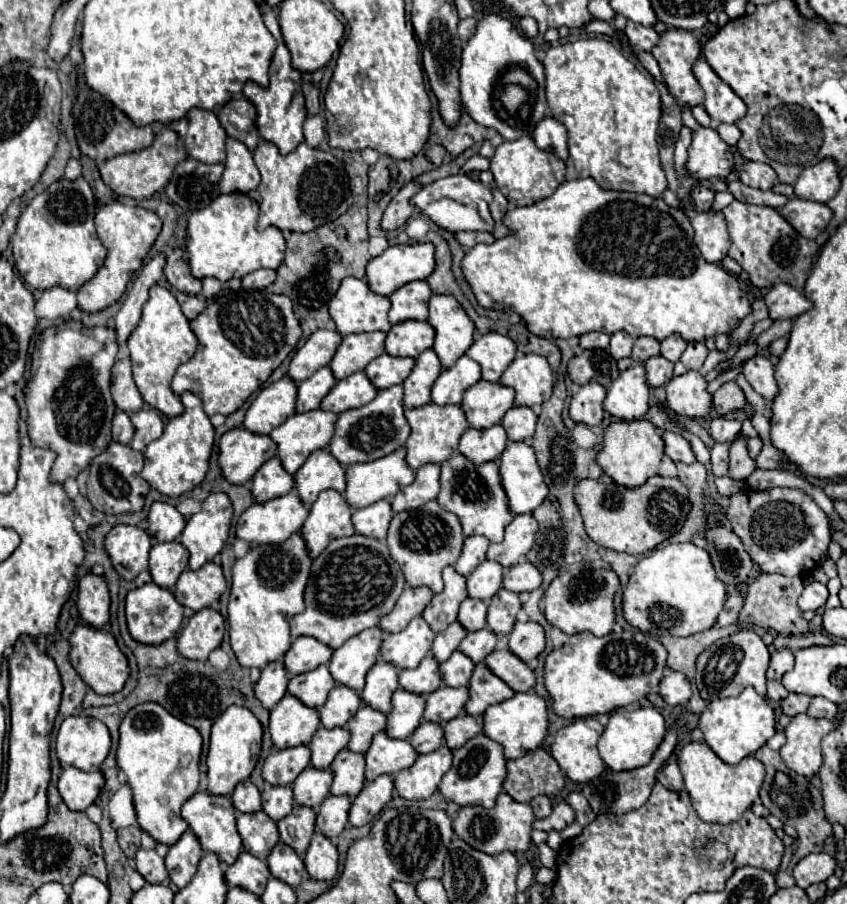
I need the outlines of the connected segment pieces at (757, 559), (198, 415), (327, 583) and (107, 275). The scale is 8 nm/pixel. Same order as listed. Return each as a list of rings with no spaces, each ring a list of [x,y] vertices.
[[[771,488],[765,492],[741,492],[731,496],[731,504],[725,510],[725,518],[729,520],[733,532],[743,540],[747,554],[763,572],[777,572],[783,576],[807,576],[811,574],[827,556],[827,546],[831,542],[827,514],[807,496],[803,490],[795,488]]]
[[[183,392],[181,402],[185,406],[185,412],[171,418],[165,424],[165,430],[161,438],[151,442],[143,456],[145,456],[145,466],[141,470],[143,480],[157,492],[169,496],[169,498],[179,498],[185,492],[191,492],[195,486],[201,484],[209,470],[209,454],[215,442],[215,430],[213,424],[209,422],[209,416],[203,412],[203,402],[191,394]]]
[[[353,534],[347,538],[335,538],[327,546],[327,550],[323,550],[313,560],[309,582],[305,588],[305,612],[291,618],[291,622],[289,622],[291,636],[293,638],[313,636],[319,642],[323,642],[325,646],[329,646],[331,650],[337,650],[351,636],[355,636],[367,628],[379,626],[379,620],[393,610],[403,588],[405,588],[403,572],[401,572],[399,564],[389,556],[385,540],[375,540],[375,538],[367,538],[361,534]]]
[[[115,200],[99,208],[95,216],[95,228],[97,228],[99,240],[103,242],[103,246],[107,246],[109,252],[107,252],[105,264],[99,268],[95,278],[91,278],[91,282],[85,282],[77,290],[79,308],[85,312],[99,312],[115,304],[123,296],[127,282],[131,280],[131,272],[137,272],[143,266],[145,254],[149,252],[149,248],[153,246],[155,238],[161,232],[161,220],[151,210],[145,210],[141,206],[129,206]]]

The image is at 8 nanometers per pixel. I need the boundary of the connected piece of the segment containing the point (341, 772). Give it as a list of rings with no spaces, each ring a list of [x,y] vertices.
[[[341,750],[335,760],[331,762],[331,772],[333,772],[333,784],[331,792],[333,796],[349,796],[355,798],[363,784],[365,784],[365,756],[355,754],[351,750]]]

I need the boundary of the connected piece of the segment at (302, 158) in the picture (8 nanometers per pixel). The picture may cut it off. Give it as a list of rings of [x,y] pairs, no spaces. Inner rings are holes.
[[[261,140],[253,152],[255,164],[261,172],[261,214],[259,230],[275,226],[289,232],[311,232],[327,222],[337,220],[351,204],[349,178],[343,168],[343,162],[337,160],[331,152],[309,148],[301,142],[291,154],[279,154],[277,146]],[[299,180],[301,180],[301,206],[299,206]]]

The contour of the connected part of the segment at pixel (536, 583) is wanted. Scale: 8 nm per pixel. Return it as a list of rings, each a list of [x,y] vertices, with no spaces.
[[[523,560],[511,568],[505,570],[503,574],[503,588],[509,590],[509,592],[515,592],[515,594],[521,594],[521,592],[533,592],[541,586],[541,574],[539,570]]]

